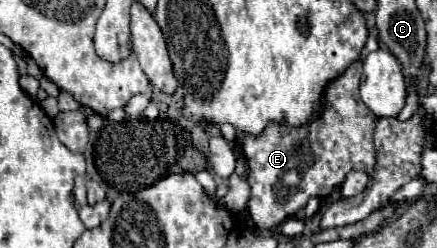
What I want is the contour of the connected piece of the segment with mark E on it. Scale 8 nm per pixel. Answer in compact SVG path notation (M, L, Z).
M357 61L325 89L323 113L315 121L299 129L269 123L259 137L241 137L241 153L247 159L251 173L247 179L251 185L247 211L259 229L271 231L279 227L285 219L293 217L301 207L305 207L307 199L313 195L331 195L333 189L341 187L347 173L371 173L375 167L373 129L377 117L361 101L359 85L361 63Z

